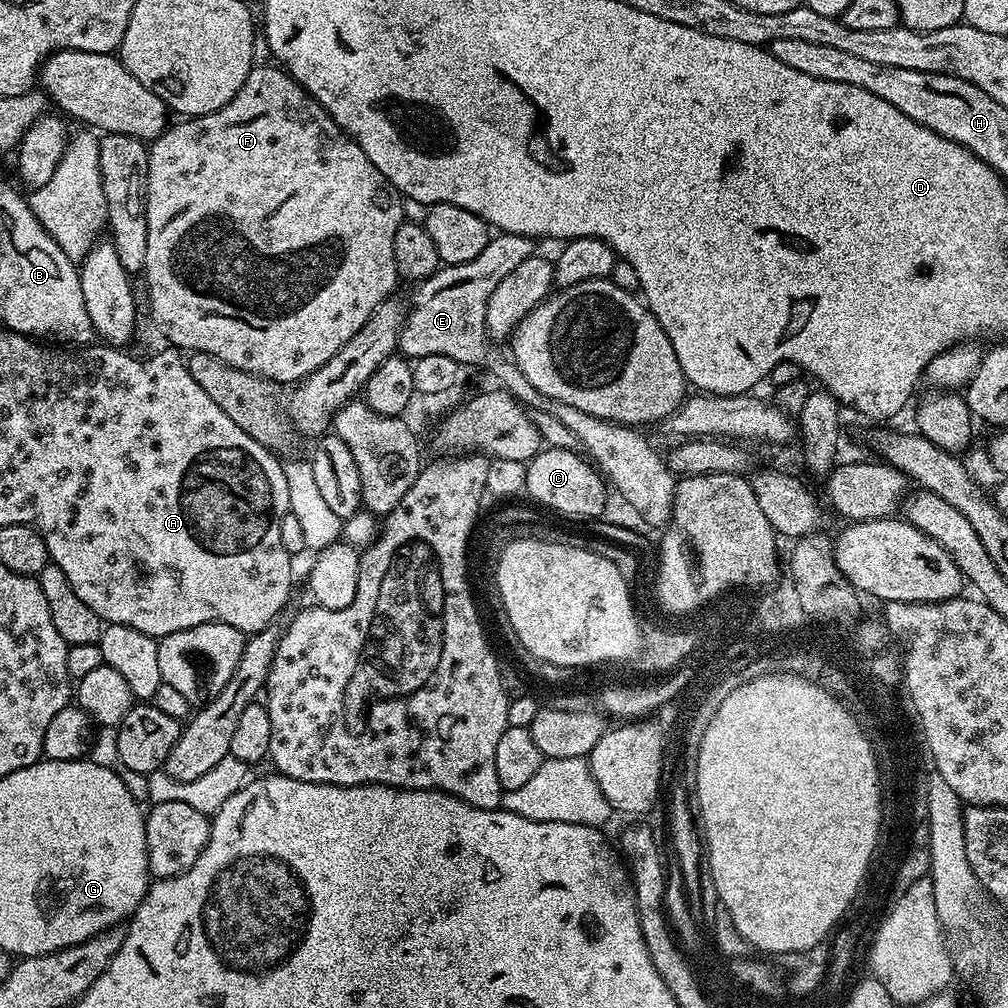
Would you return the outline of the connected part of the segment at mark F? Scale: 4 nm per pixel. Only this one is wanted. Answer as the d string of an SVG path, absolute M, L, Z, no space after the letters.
M279 66L252 67L250 74L246 78L246 82L242 82L242 90L238 90L238 94L234 94L234 98L230 103L205 116L184 118L179 122L181 124L173 123L171 126L165 128L163 134L159 136L157 140L151 141L148 150L146 266L142 273L142 279L148 283L148 304L152 307L152 320L156 323L157 330L172 343L169 345L171 345L173 349L183 350L188 354L205 352L214 358L218 358L222 362L226 362L230 366L234 366L238 370L246 370L255 376L261 376L267 380L274 380L277 385L295 385L297 382L305 380L314 370L321 368L330 358L334 358L334 354L338 354L338 350L342 350L342 346L346 346L346 342L350 342L350 338L354 338L354 334L358 334L358 330L362 330L362 326L370 318L370 314L374 314L376 307L379 306L383 300L389 299L389 297L395 293L392 291L395 290L396 284L398 285L398 277L396 275L396 267L394 266L394 234L398 234L398 226L405 223L405 197L400 195L400 191L398 191L383 174L376 171L374 162L370 162L370 158L366 158L366 154L362 154L360 147L347 136L344 129L337 126L336 123L329 118L327 110L325 110L324 107L294 79L294 77L288 75L287 71Z

